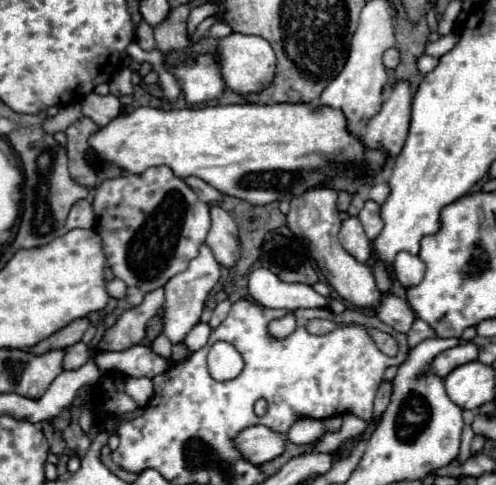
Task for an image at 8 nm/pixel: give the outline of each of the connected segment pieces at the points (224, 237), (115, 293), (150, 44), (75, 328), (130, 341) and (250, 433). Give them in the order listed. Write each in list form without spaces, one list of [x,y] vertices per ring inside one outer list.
[[[218,205],[210,207],[210,215],[212,215],[212,227],[206,237],[206,245],[212,249],[220,265],[226,265],[228,269],[232,269],[242,255],[238,227],[234,219]]]
[[[112,279],[112,281],[106,283],[106,291],[108,291],[110,297],[122,299],[122,295],[124,295],[124,291],[126,291],[126,285],[124,285],[120,279]]]
[[[140,23],[140,27],[136,29],[136,43],[144,49],[144,51],[152,51],[156,47],[154,43],[154,35],[152,35],[152,27],[148,23]]]
[[[86,317],[76,319],[76,321],[68,323],[64,329],[56,331],[56,333],[50,335],[48,339],[44,339],[42,343],[38,343],[38,345],[26,349],[26,351],[46,353],[46,351],[50,351],[50,349],[66,349],[66,347],[70,347],[70,345],[74,345],[74,343],[78,343],[78,341],[82,339],[82,335],[84,335],[84,331],[88,329],[88,325],[90,325],[90,321],[88,321]]]
[[[164,289],[150,291],[144,295],[144,301],[138,307],[132,307],[122,313],[112,329],[106,331],[100,349],[102,351],[124,351],[132,345],[144,343],[150,345],[146,339],[146,323],[160,311],[164,303]]]
[[[254,425],[238,433],[238,437],[234,439],[234,447],[248,463],[262,465],[266,461],[272,461],[284,451],[284,441],[286,441],[284,435],[270,431],[268,427],[262,425]]]

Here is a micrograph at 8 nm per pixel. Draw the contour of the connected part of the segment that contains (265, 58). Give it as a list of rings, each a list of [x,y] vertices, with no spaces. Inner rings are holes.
[[[230,33],[228,37],[222,37],[216,41],[216,51],[214,51],[216,61],[220,63],[222,79],[226,87],[234,89],[236,93],[258,93],[270,85],[270,79],[274,77],[274,51],[270,43],[262,37],[256,35],[242,35],[242,33]]]

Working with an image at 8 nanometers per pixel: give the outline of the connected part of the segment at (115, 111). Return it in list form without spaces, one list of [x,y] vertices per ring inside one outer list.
[[[92,91],[82,101],[82,113],[100,127],[106,127],[112,119],[116,119],[120,115],[120,109],[122,103],[114,95],[98,95]]]

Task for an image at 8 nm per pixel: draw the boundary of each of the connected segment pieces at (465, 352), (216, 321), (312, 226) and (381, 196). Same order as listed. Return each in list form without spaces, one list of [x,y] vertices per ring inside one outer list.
[[[462,343],[462,345],[456,345],[452,349],[446,349],[442,355],[438,355],[430,363],[430,371],[444,379],[452,369],[456,369],[464,363],[476,361],[476,359],[478,359],[478,347],[474,343]]]
[[[226,299],[226,301],[222,301],[222,303],[218,303],[216,305],[216,309],[214,309],[214,313],[212,313],[212,319],[210,319],[210,327],[212,329],[216,329],[224,319],[226,319],[226,315],[228,315],[228,311],[230,311],[230,301]]]
[[[314,189],[306,191],[306,195],[294,197],[290,201],[290,213],[288,213],[288,225],[294,235],[304,237],[308,241],[310,253],[316,259],[320,271],[324,273],[326,281],[336,289],[336,293],[346,299],[350,305],[360,307],[360,309],[376,309],[382,303],[382,293],[376,287],[372,267],[366,263],[358,263],[352,255],[348,255],[340,241],[338,241],[338,231],[340,231],[340,217],[336,209],[336,191],[330,189]]]
[[[378,183],[378,185],[374,185],[374,187],[370,187],[370,191],[368,191],[368,199],[370,201],[374,201],[374,203],[384,203],[386,201],[386,195],[388,195],[388,185],[386,183]]]

